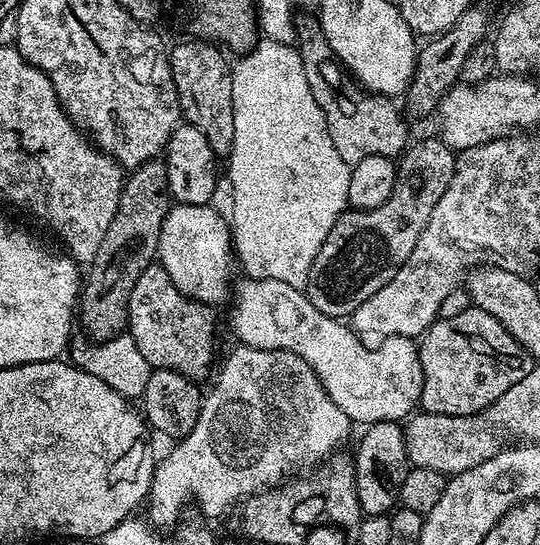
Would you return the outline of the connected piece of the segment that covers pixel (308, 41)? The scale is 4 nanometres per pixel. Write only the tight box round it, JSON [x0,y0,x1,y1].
[295,17,409,164]

